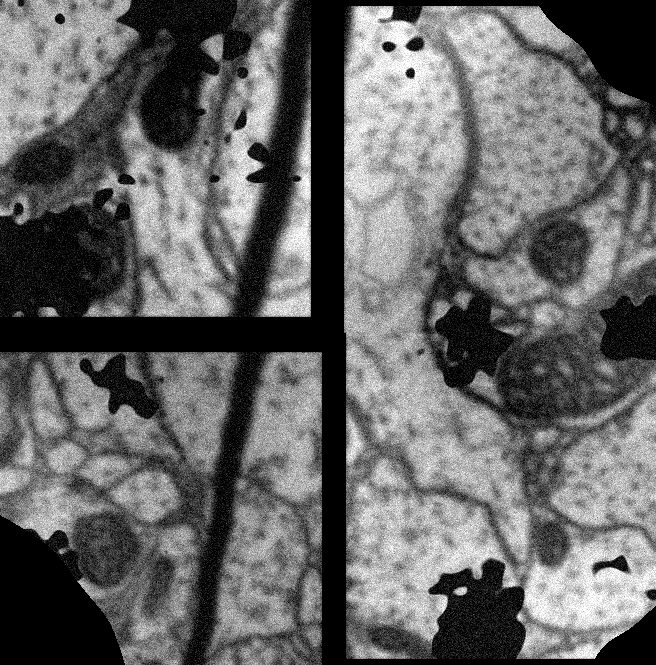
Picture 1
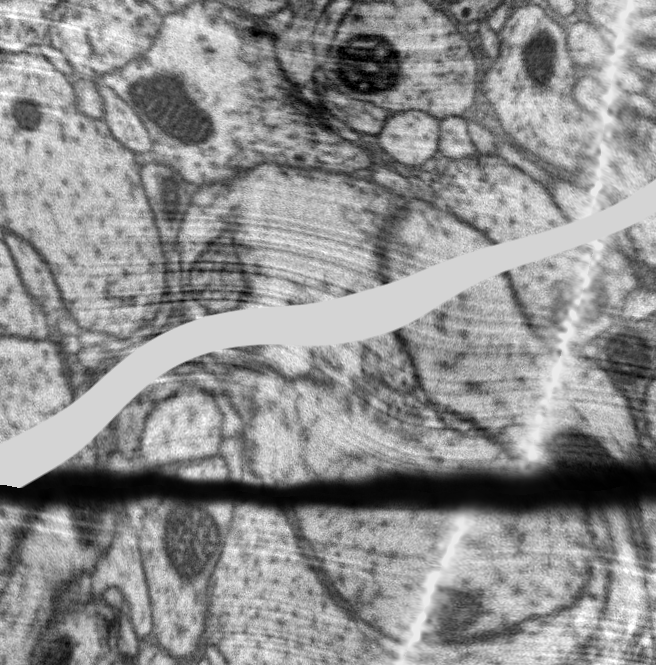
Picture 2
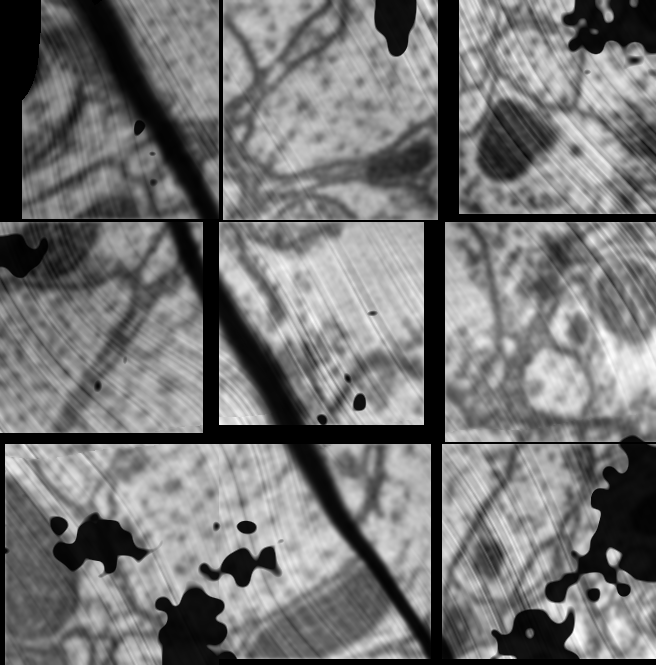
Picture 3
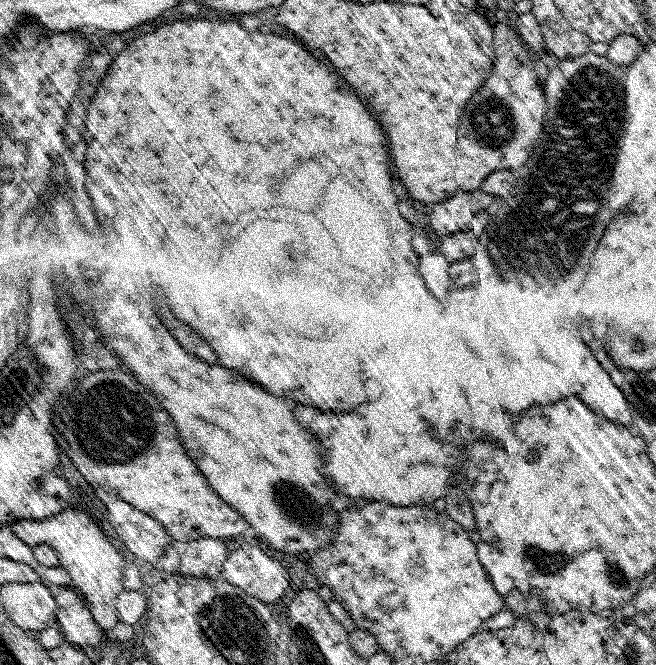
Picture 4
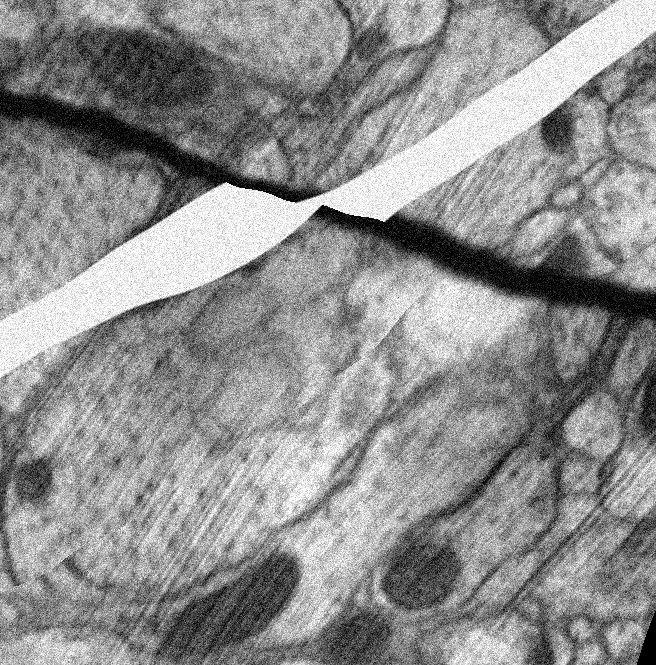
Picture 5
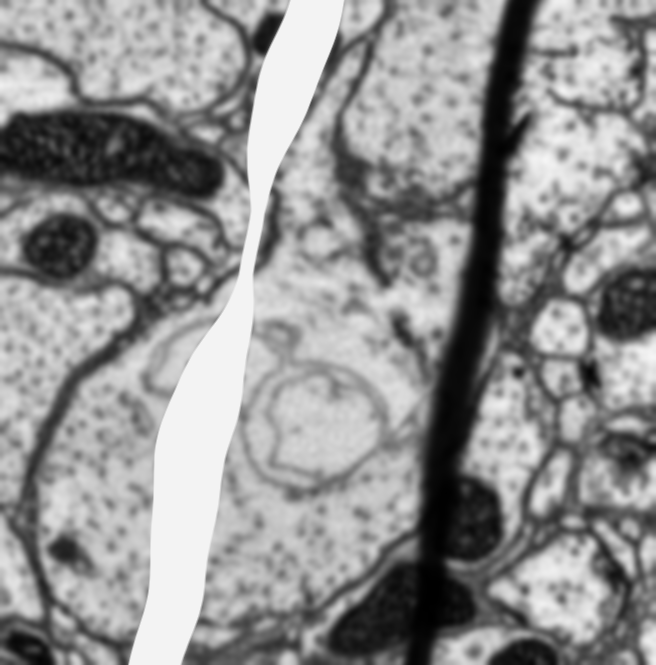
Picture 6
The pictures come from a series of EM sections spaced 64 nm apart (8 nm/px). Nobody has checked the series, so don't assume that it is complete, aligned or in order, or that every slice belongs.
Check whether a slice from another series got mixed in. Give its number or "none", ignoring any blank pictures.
none

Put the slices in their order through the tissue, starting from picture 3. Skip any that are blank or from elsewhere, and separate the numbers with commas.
3, 2, 5, 6, 1, 4

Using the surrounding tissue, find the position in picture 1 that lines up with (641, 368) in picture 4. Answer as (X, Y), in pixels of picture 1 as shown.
(566, 517)

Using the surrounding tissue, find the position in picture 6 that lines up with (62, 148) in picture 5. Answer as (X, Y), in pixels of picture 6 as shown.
(22, 290)

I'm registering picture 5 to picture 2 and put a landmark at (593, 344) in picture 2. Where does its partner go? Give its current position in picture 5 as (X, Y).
(365, 604)

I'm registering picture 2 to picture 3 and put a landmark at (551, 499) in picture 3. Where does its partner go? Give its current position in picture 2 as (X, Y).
(526, 201)

